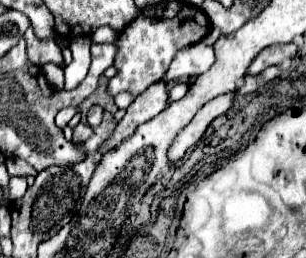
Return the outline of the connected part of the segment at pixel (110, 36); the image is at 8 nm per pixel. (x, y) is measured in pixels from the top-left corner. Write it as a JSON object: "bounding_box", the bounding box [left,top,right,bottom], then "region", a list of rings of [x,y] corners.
{"bounding_box":[90,26,117,43],"region":[[[102,26],[93,33],[90,38],[94,43],[111,43],[117,37],[117,32],[109,26]]]}

